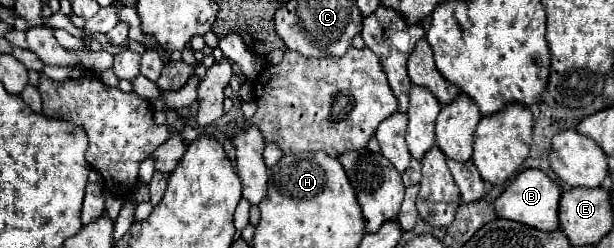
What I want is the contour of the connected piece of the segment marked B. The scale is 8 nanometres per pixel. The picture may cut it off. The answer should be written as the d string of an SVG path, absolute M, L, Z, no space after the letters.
M525 169L519 173L511 185L501 193L501 197L495 203L495 211L503 219L521 221L529 227L541 229L541 231L557 231L559 229L559 199L561 199L561 187L543 171L539 169Z

